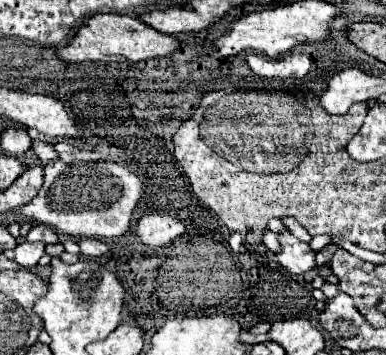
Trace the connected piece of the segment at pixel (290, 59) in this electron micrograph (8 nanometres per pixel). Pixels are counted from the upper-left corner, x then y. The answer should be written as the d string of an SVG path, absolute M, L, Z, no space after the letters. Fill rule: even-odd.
M248 54L246 64L254 74L264 78L304 78L310 72L312 60L306 54L288 54L282 58Z

